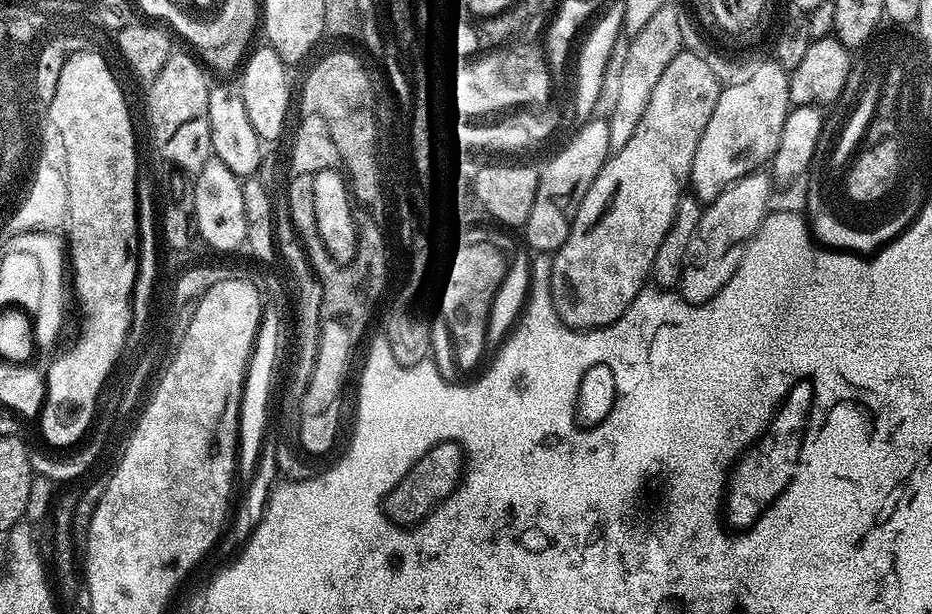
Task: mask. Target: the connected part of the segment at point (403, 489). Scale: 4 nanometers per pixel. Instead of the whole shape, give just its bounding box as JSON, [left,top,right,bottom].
[384,440,464,528]

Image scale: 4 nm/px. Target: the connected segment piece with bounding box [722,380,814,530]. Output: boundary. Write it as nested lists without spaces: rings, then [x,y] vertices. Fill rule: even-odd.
[[[800,380],[796,383],[784,397],[783,403],[777,409],[771,423],[768,424],[767,430],[739,457],[737,461],[739,466],[748,466],[748,468],[752,466],[752,470],[744,470],[748,476],[744,480],[742,490],[740,490],[740,471],[736,467],[731,469],[726,491],[722,497],[722,516],[729,529],[746,530],[752,527],[765,509],[787,488],[789,481],[795,477],[797,464],[806,442],[804,434],[807,424],[808,427],[810,424],[813,401],[811,381]]]

